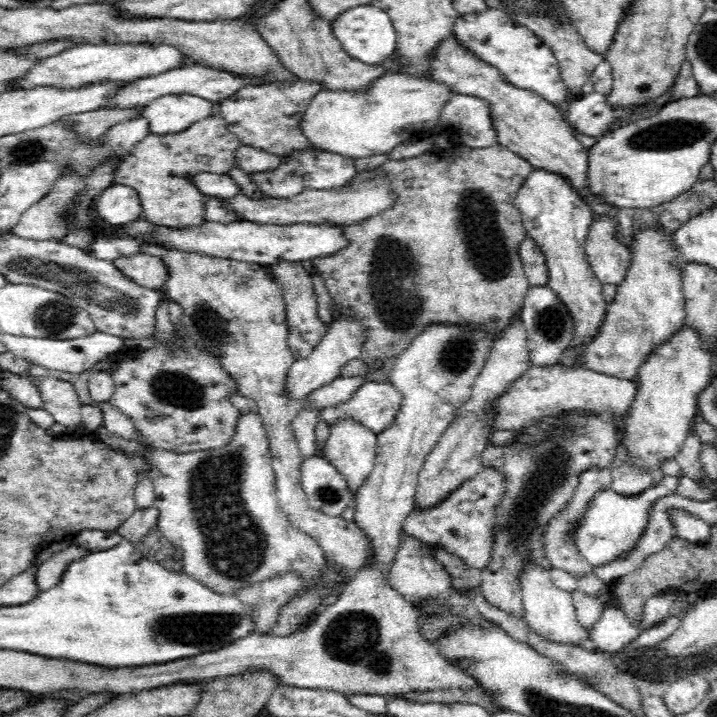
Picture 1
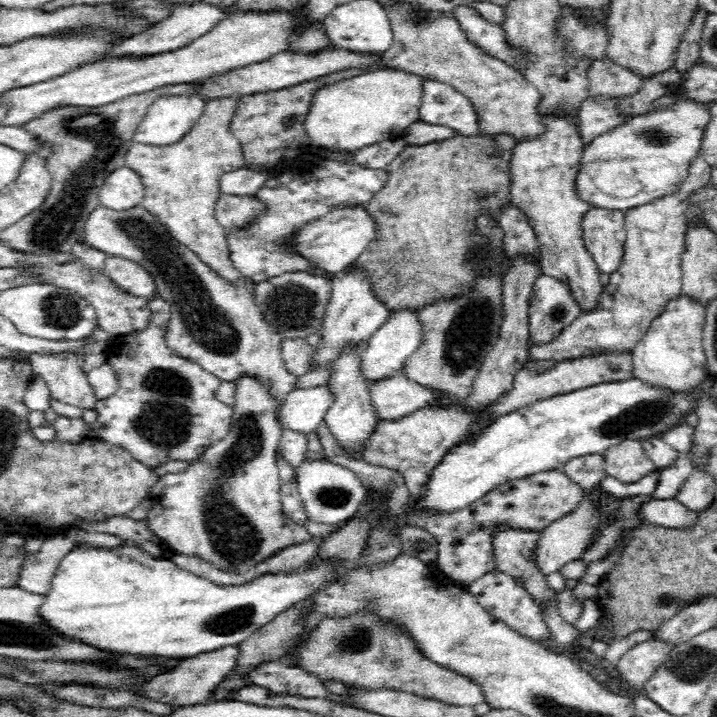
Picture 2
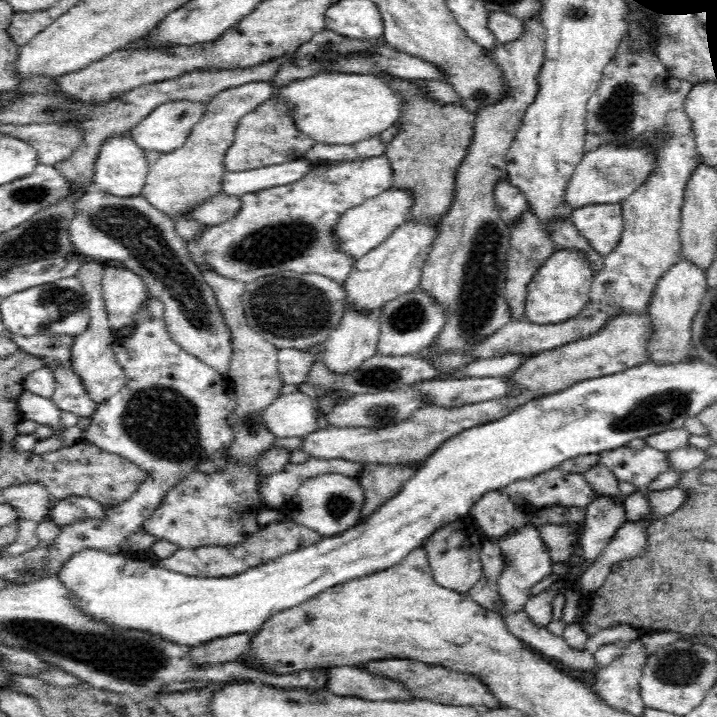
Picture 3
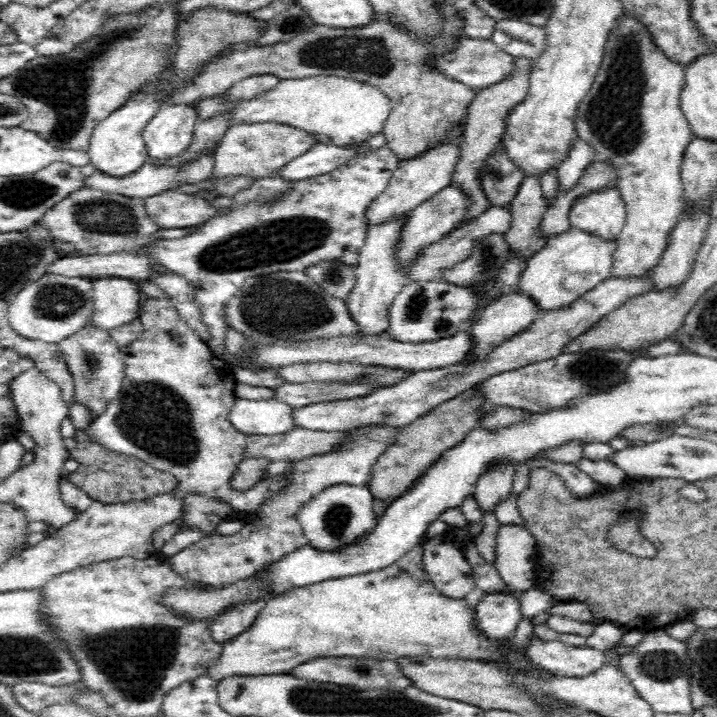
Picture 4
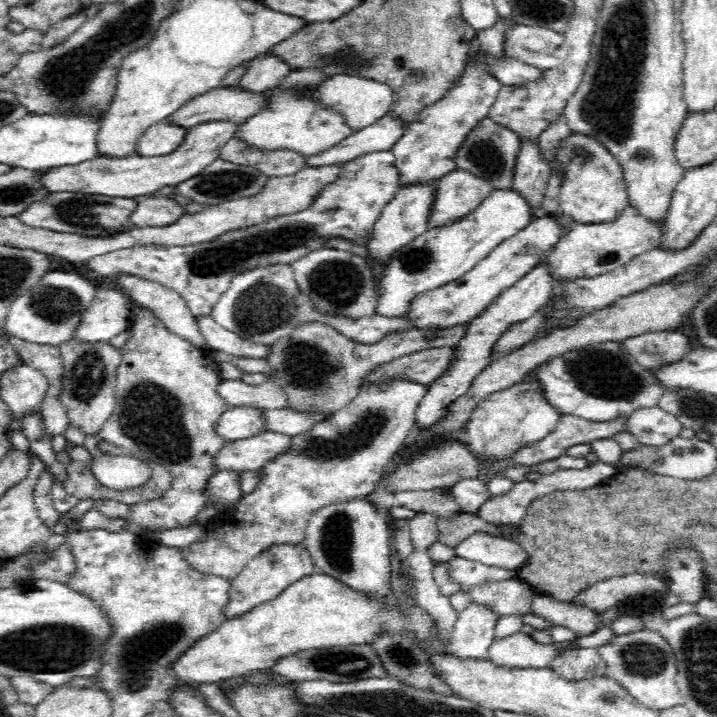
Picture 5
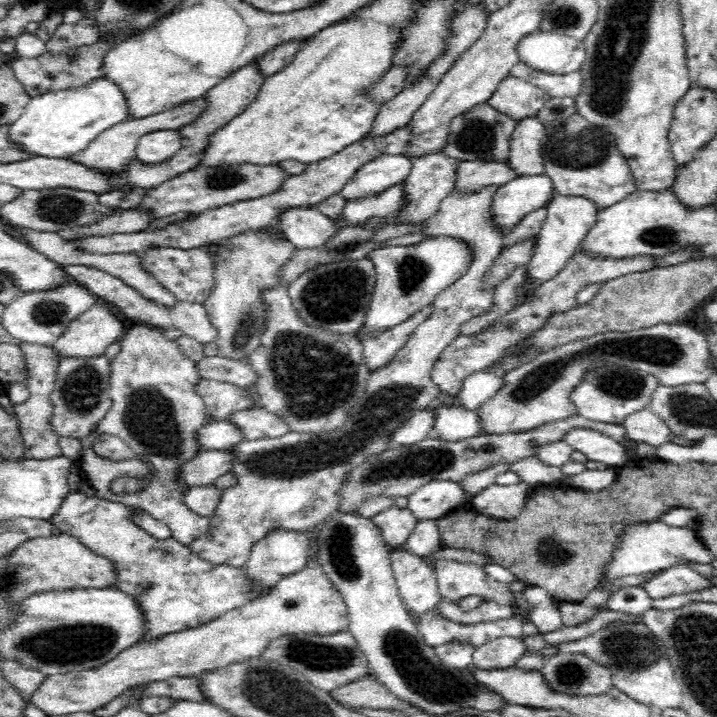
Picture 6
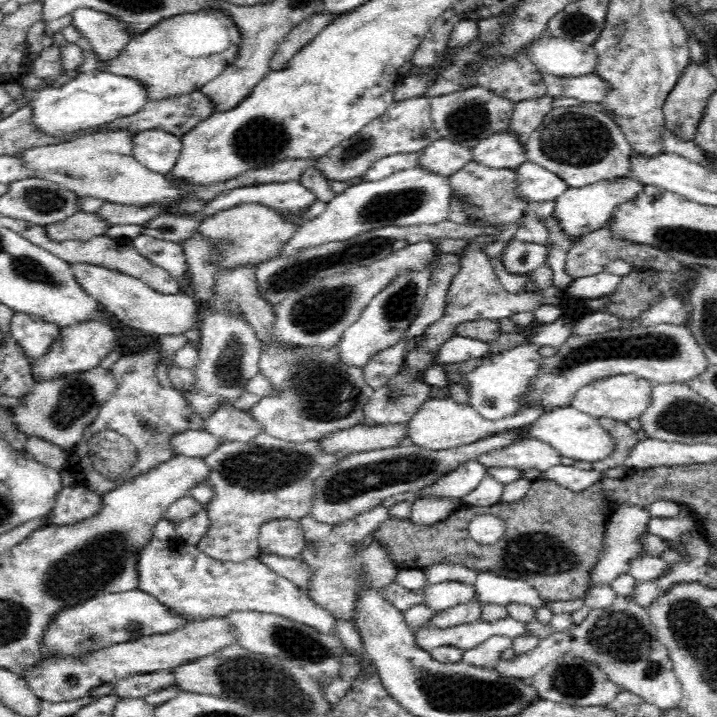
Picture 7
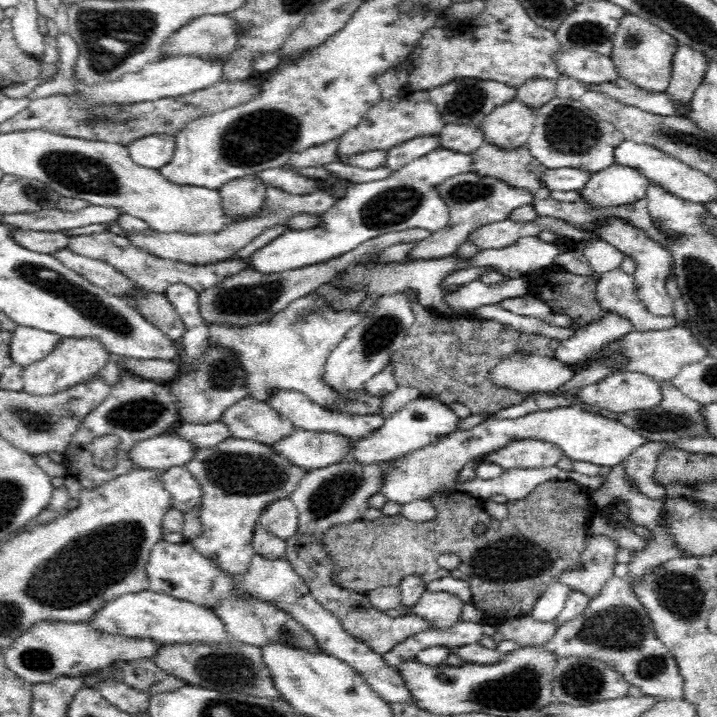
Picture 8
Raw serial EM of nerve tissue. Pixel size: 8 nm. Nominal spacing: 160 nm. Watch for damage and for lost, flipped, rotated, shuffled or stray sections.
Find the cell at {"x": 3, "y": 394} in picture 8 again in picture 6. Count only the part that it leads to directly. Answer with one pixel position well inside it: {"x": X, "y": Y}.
{"x": 82, "y": 395}

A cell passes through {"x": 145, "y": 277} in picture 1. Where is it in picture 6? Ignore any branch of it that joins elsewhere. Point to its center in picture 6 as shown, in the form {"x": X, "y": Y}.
{"x": 88, "y": 337}

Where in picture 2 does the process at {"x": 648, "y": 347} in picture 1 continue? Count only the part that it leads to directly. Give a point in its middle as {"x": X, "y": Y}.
{"x": 650, "y": 275}

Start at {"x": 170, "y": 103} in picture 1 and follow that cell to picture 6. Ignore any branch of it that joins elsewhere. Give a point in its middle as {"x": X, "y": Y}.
{"x": 159, "y": 147}

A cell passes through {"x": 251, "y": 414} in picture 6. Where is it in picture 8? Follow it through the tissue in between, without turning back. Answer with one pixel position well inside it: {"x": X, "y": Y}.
{"x": 204, "y": 437}

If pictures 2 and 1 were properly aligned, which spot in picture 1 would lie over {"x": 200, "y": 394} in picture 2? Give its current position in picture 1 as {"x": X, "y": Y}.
{"x": 200, "y": 394}

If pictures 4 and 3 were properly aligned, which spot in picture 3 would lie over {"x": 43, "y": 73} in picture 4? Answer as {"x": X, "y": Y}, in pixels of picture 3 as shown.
{"x": 43, "y": 73}

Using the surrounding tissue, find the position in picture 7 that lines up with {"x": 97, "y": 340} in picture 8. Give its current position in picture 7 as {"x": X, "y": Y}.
{"x": 97, "y": 340}

